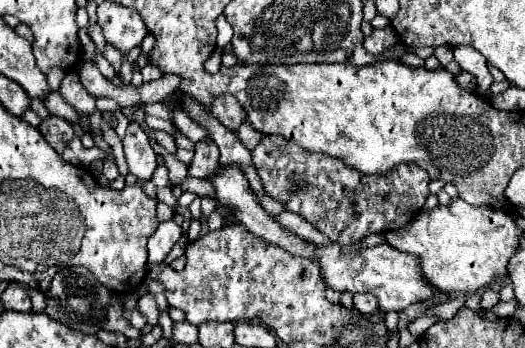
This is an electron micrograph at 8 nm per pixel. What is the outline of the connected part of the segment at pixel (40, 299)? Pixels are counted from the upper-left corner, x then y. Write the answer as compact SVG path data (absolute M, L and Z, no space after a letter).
M18 284L18 286L22 286L22 288L26 288L26 290L28 290L30 298L32 298L34 312L44 312L44 310L46 310L46 300L44 300L44 294L42 294L42 292L36 292L36 290L32 290L32 288L24 286L24 284Z

